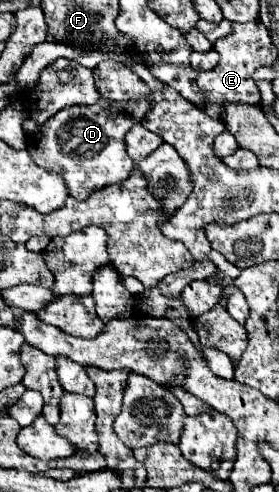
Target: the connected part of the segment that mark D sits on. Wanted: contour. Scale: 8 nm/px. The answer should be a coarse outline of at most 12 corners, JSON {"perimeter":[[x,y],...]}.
{"perimeter":[[151,101],[67,107],[27,137],[69,195],[129,177],[123,137]]}

